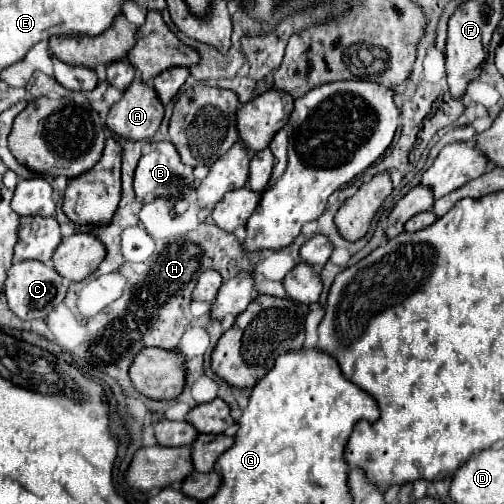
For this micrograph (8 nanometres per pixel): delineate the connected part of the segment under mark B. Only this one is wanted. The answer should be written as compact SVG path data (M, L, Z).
M149 142L135 170L135 196L145 202L147 198L165 198L165 200L185 200L191 190L195 190L193 168L183 164L173 142Z

